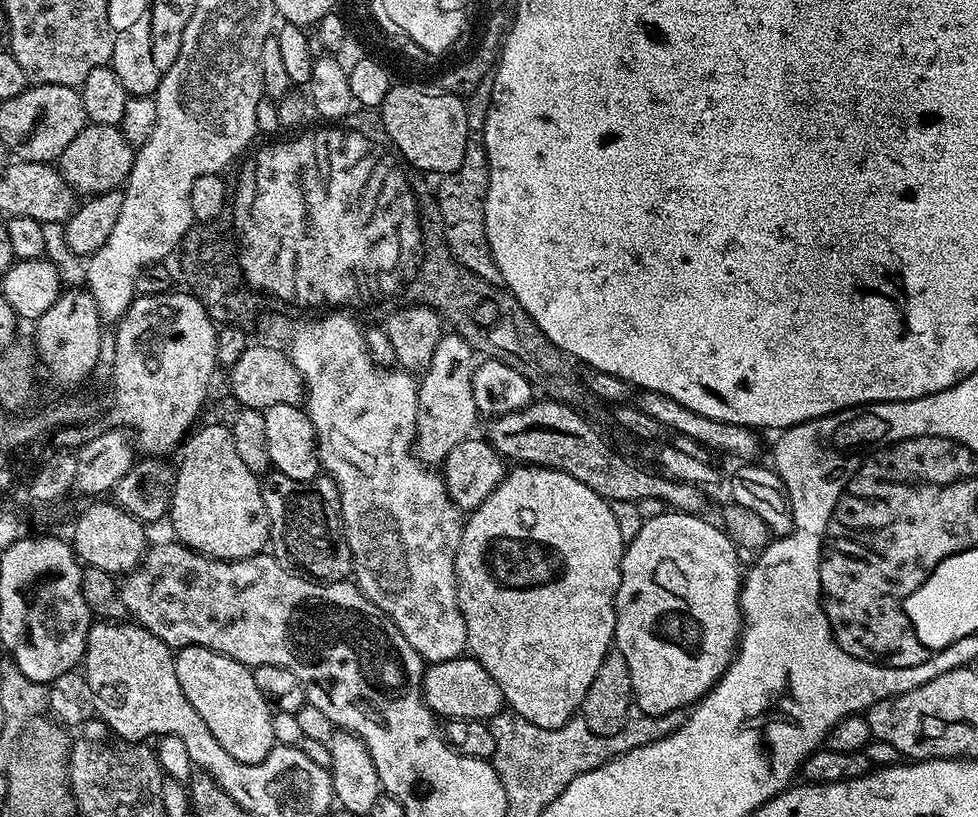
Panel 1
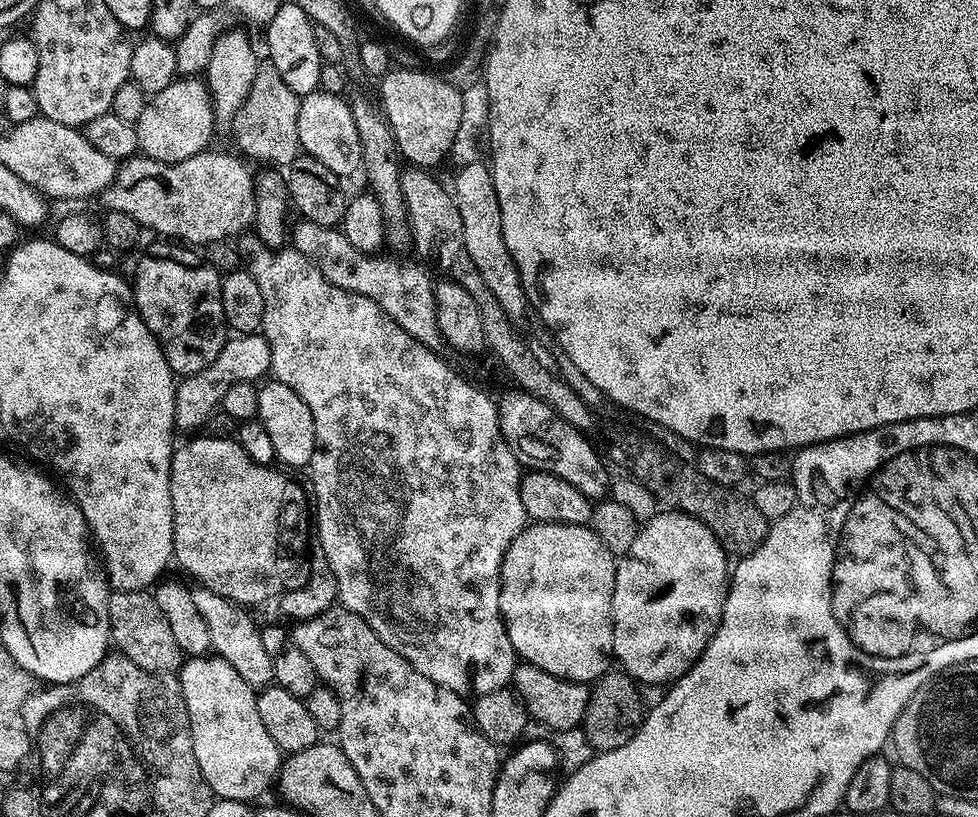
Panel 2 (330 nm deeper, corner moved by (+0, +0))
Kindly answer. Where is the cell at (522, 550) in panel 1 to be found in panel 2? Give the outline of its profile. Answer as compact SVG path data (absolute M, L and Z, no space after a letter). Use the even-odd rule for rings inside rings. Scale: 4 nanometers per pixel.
M529 523L524 531L518 534L518 538L514 538L514 542L510 542L510 546L504 552L504 561L500 567L500 612L504 616L504 625L510 634L510 642L514 646L517 657L523 663L533 664L542 670L546 670L546 674L554 674L558 678L579 684L591 685L609 671L614 660L612 655L612 643L614 642L612 599L614 598L617 563L617 557L612 556L610 550L606 550L606 546L602 546L598 534L594 534L591 527L583 524Z

